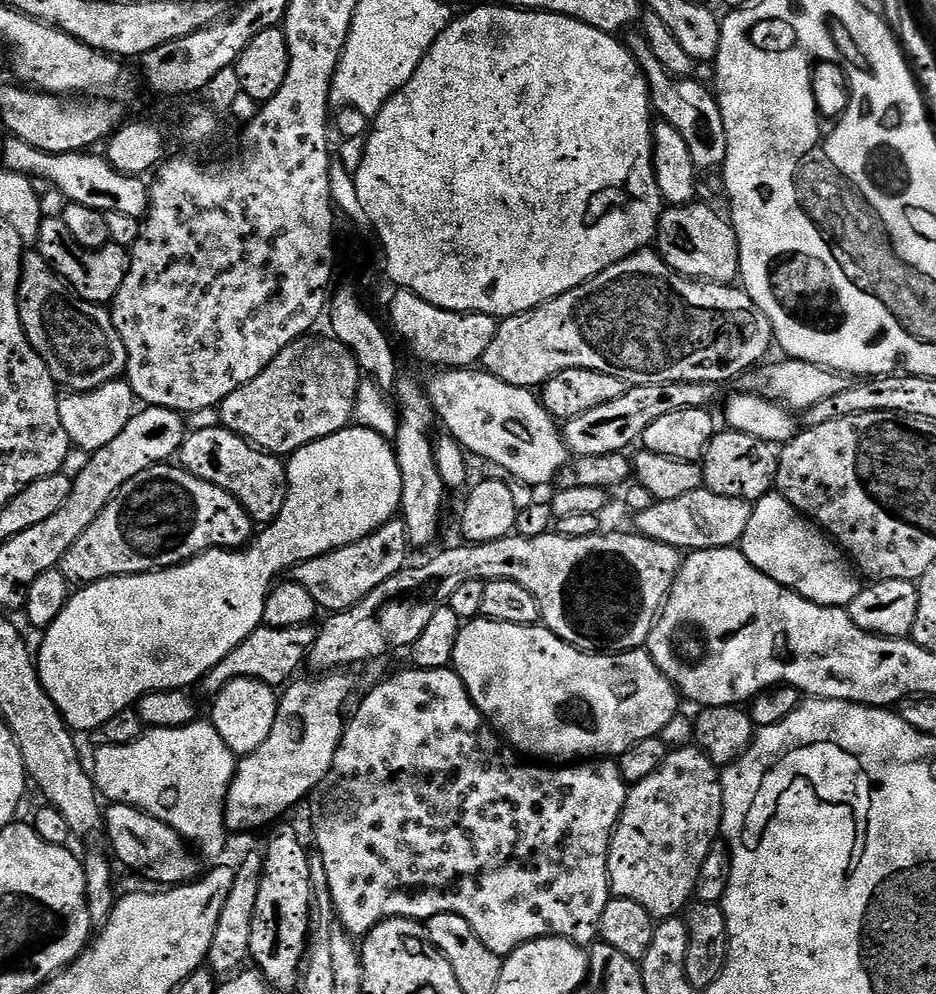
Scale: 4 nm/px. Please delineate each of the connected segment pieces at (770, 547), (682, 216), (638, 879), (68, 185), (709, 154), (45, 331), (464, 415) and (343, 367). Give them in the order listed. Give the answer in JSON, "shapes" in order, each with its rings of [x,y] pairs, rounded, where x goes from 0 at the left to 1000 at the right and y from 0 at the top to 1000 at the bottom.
{"shapes":[[[[828,493],[803,507],[801,526],[797,528],[797,537],[793,537],[788,550],[814,577],[871,608],[905,613],[920,594],[920,580],[907,560]]],[[[748,204],[723,205],[706,213],[705,226],[701,229],[700,253],[704,254],[708,262],[724,276],[738,278],[740,282],[782,286],[791,277],[791,248],[786,232],[777,216],[768,217],[759,206]]],[[[736,751],[723,757],[722,754],[715,756],[712,767],[707,767],[694,783],[686,783],[686,787],[672,792],[650,856],[650,885],[654,889],[655,902],[663,901],[673,907],[682,907],[682,911],[689,913],[702,927],[725,923],[736,912],[746,887],[746,875],[750,875],[754,859],[759,859],[770,840],[774,812],[769,779],[770,774],[754,758]]],[[[10,136],[7,138],[9,142],[4,145],[4,165],[3,168],[11,173],[18,173],[19,175],[24,175],[25,177],[33,177],[35,182],[44,183],[43,181],[52,181],[54,188],[59,190],[61,193],[65,193],[68,198],[71,198],[76,204],[87,205],[88,207],[96,207],[100,211],[105,211],[106,213],[112,215],[121,215],[120,213],[125,213],[128,217],[150,217],[149,219],[157,218],[160,212],[160,189],[157,184],[153,185],[155,182],[151,180],[149,177],[136,177],[135,175],[130,175],[126,171],[122,169],[120,164],[115,162],[110,156],[107,157],[98,157],[103,155],[95,155],[93,152],[88,153],[72,153],[71,155],[53,155],[52,153],[46,153],[45,151],[41,151],[36,147],[32,147],[32,143],[24,143],[24,139],[19,139],[15,136]]],[[[679,30],[675,34],[676,36],[669,40],[669,47],[682,62],[690,78],[698,114],[729,135],[733,147],[737,150],[737,159],[741,159],[745,170],[772,170],[776,163],[776,127],[771,123],[771,111],[769,104],[765,101],[765,93],[757,86],[743,78],[718,76],[716,70],[712,70],[712,66],[703,62],[699,50],[694,50],[694,42],[688,36],[687,31]]],[[[34,252],[27,257],[17,299],[21,323],[32,348],[49,364],[65,391],[95,394],[136,375],[135,348],[122,328],[119,313],[82,298],[42,253]]],[[[507,369],[466,372],[460,376],[463,378],[455,385],[455,397],[466,411],[469,426],[474,426],[473,434],[488,443],[505,460],[514,459],[540,471],[548,484],[557,483],[560,487],[589,488],[604,467],[608,466],[609,456],[599,428],[581,411],[578,399],[569,391],[545,388]]],[[[322,340],[306,348],[290,364],[267,384],[263,384],[250,396],[246,396],[234,406],[235,426],[265,443],[288,455],[292,459],[307,461],[323,449],[337,443],[348,441],[361,433],[373,430],[380,416],[380,397],[385,391],[387,375],[378,356],[365,344],[357,340],[350,342],[333,342]]]]}

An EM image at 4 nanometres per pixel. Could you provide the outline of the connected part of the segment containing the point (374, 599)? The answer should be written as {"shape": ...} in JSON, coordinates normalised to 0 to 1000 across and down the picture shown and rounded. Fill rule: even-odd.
{"shape":[[[674,534],[647,535],[626,541],[609,541],[597,537],[562,541],[548,537],[518,547],[496,545],[493,551],[479,551],[468,556],[458,567],[450,571],[433,569],[425,577],[412,581],[404,594],[391,598],[391,602],[387,602],[387,606],[374,614],[356,616],[349,621],[346,633],[343,631],[339,635],[338,645],[327,665],[328,671],[333,671],[334,677],[349,678],[372,674],[375,668],[385,668],[388,664],[402,664],[412,659],[415,652],[435,653],[455,633],[466,612],[478,606],[481,598],[485,598],[494,586],[507,584],[544,584],[553,586],[553,590],[562,590],[562,594],[566,594],[575,606],[580,631],[587,632],[593,640],[614,652],[621,652],[623,656],[657,658],[687,653],[697,631],[701,629],[705,613],[714,602],[714,595],[722,584],[729,566],[729,555],[725,551],[691,543],[689,539]]]}

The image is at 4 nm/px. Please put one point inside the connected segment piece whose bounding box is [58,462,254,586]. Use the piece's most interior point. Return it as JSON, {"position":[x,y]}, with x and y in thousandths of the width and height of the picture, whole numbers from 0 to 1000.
{"position":[174,520]}

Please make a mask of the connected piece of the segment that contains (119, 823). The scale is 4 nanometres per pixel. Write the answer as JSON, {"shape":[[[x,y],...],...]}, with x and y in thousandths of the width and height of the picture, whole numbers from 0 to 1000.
{"shape":[[[138,809],[114,810],[109,821],[109,833],[115,836],[119,860],[129,865],[141,877],[163,885],[167,891],[191,891],[208,886],[215,880],[210,858],[177,827],[156,819]]]}

